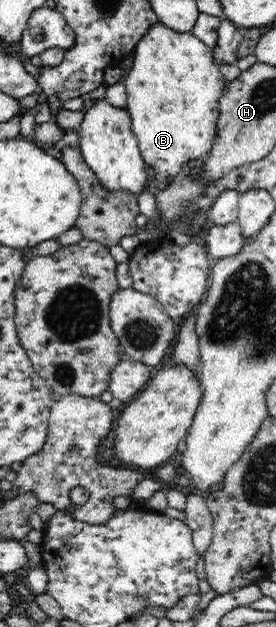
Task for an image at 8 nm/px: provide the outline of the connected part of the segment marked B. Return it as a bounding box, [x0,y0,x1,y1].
[124,20,228,189]

